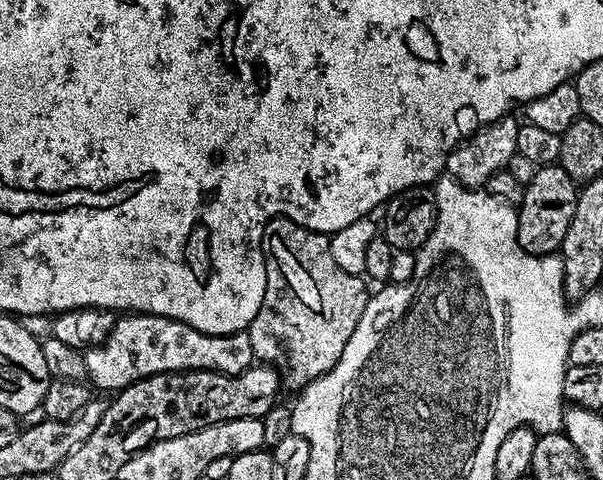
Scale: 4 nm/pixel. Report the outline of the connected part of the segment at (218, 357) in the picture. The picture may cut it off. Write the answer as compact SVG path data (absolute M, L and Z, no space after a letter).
M129 312L117 316L116 326L114 331L110 331L108 340L102 345L91 346L84 353L87 380L97 390L111 391L124 389L150 375L185 373L191 369L209 369L237 377L242 371L251 369L253 364L248 332L210 335L172 317L156 317L153 313Z

